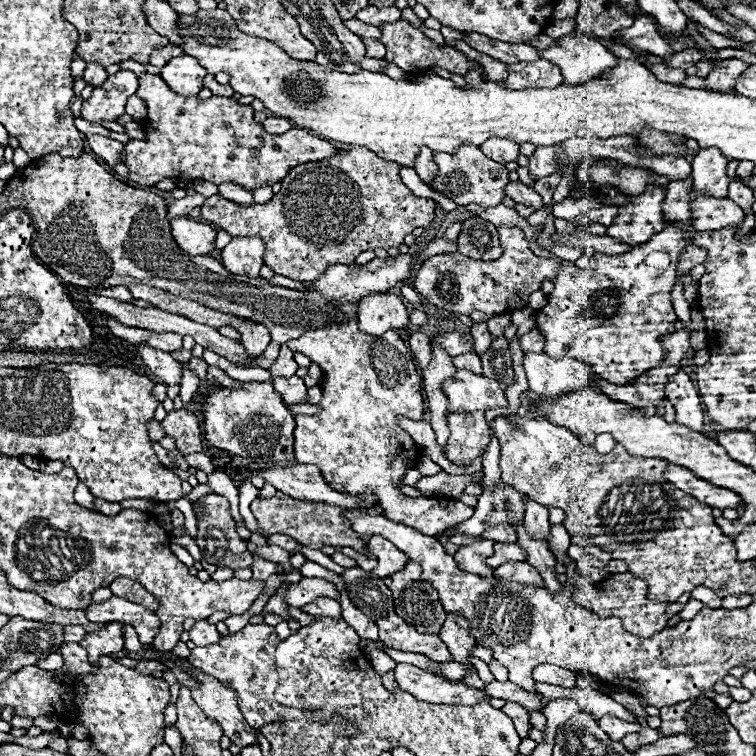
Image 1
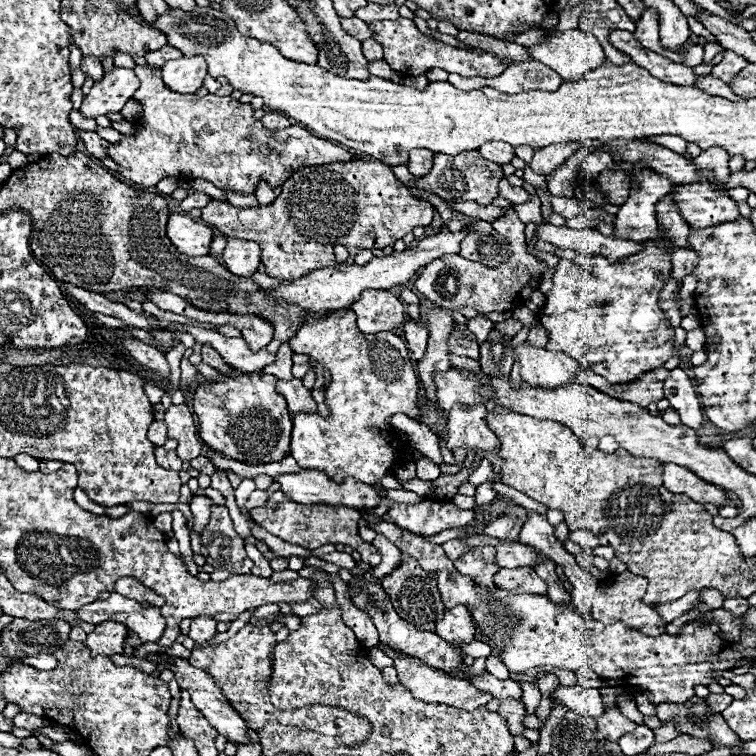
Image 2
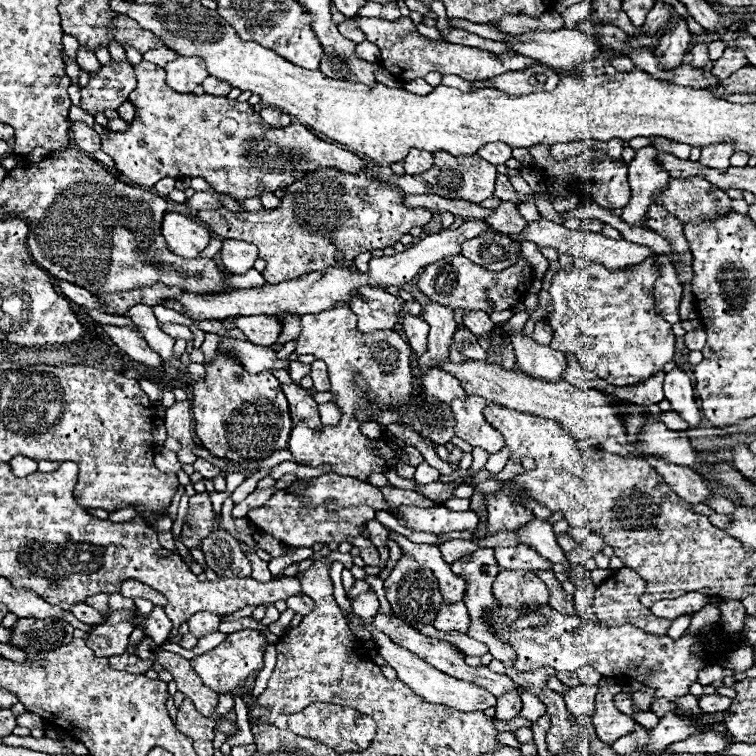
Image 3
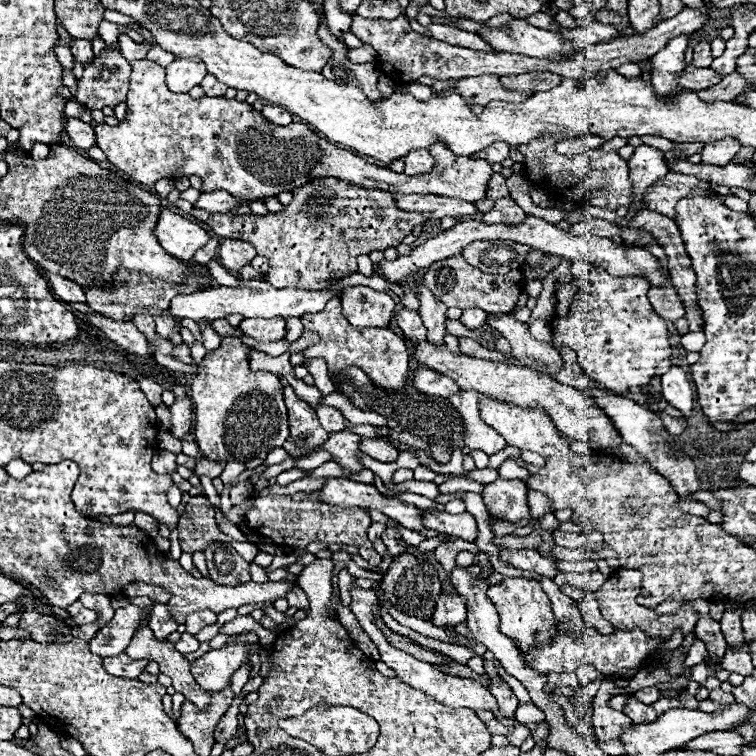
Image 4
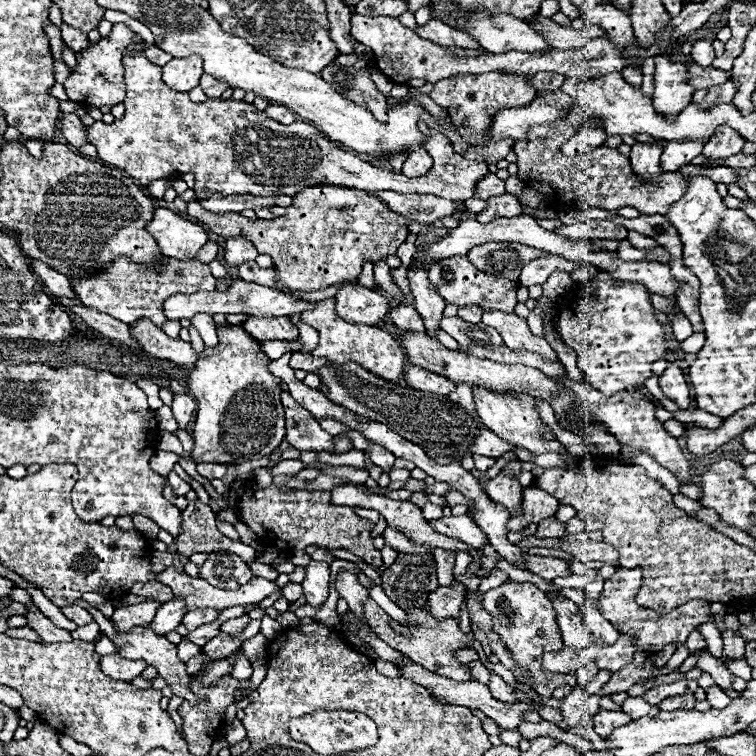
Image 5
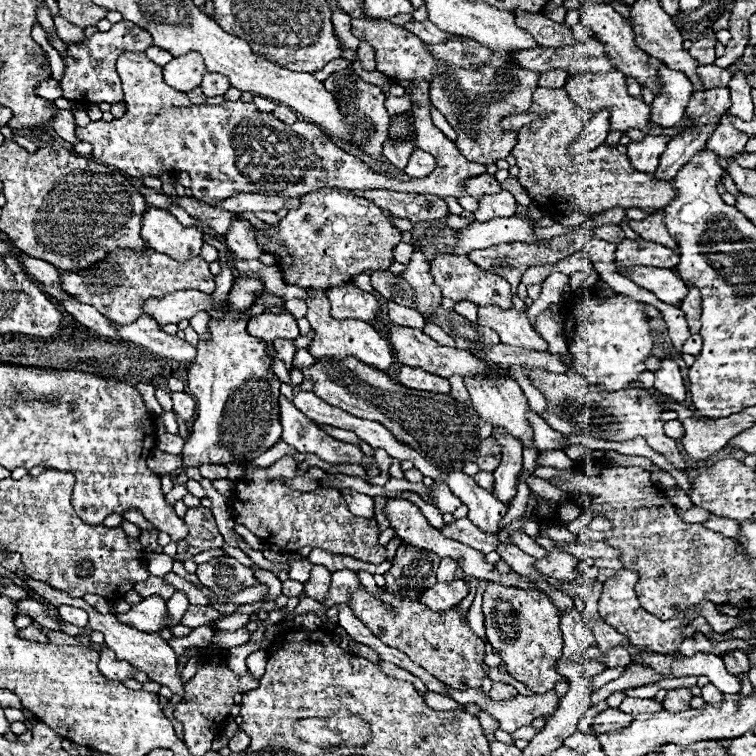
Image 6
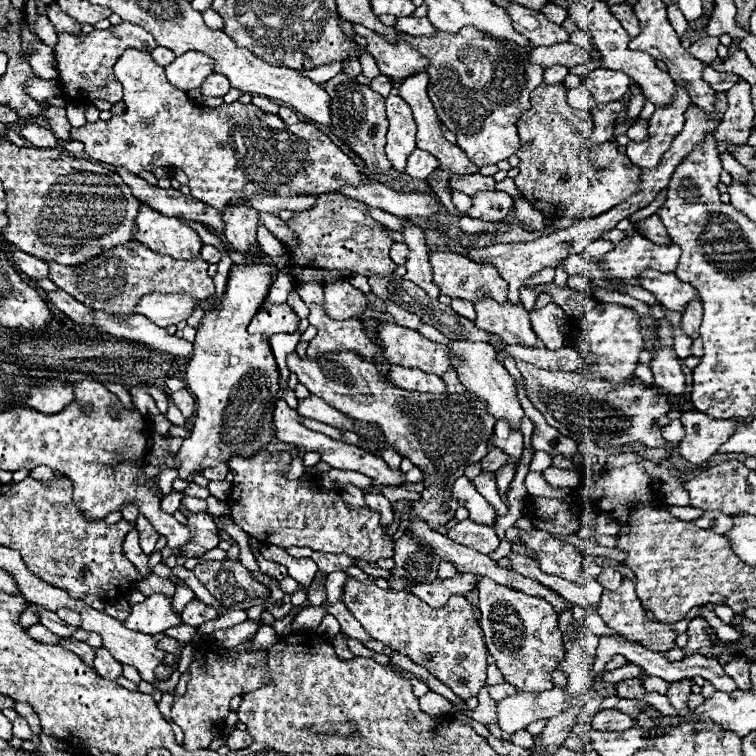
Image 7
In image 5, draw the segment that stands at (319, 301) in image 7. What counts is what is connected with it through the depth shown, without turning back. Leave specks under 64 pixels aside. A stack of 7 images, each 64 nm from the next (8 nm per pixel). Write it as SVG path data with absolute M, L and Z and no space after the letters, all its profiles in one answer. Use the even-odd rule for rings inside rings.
M334 298L322 300L318 302L318 306L310 312L302 312L302 322L316 328L320 334L320 344L310 352L316 358L328 358L328 362L332 364L346 364L346 362L356 362L360 366L364 366L368 372L372 372L378 378L386 378L388 382L398 382L402 372L404 372L404 348L400 346L400 342L376 328L376 326L366 326L366 324L350 324L346 320L342 320L336 312L334 312Z

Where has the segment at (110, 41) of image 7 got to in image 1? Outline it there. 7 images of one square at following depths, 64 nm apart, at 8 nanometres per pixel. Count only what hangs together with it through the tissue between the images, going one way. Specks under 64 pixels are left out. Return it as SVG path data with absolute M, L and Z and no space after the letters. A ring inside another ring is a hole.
M120 70L118 74L108 76L108 80L100 88L94 88L92 98L84 100L82 118L88 120L88 122L96 122L96 124L102 124L104 120L106 122L116 122L124 114L124 104L126 104L128 96L132 96L136 90L138 90L138 78L134 76L134 72Z

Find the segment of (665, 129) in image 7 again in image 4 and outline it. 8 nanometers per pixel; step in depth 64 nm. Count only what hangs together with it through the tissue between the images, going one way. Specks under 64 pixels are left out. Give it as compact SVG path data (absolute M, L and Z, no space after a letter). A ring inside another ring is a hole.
M688 34L672 38L658 54L652 56L652 84L660 96L672 96L680 92L678 74L686 68L684 52L688 46ZM638 146L634 150L634 156L628 160L630 168L630 182L634 188L634 202L628 206L626 218L634 218L636 212L640 212L644 206L644 194L652 184L656 184L662 176L666 176L668 166L664 162L664 152L652 148L652 146Z

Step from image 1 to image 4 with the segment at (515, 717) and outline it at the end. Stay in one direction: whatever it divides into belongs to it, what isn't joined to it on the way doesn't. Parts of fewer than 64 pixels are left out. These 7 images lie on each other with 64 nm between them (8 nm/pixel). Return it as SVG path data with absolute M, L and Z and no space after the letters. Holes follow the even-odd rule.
M492 682L492 684L490 684L490 692L494 694L494 698L496 698L496 702L498 702L498 712L500 712L504 718L512 718L514 712L516 712L516 708L518 708L518 704L520 704L518 698L516 698L516 694L512 692L512 688L506 686L506 684Z

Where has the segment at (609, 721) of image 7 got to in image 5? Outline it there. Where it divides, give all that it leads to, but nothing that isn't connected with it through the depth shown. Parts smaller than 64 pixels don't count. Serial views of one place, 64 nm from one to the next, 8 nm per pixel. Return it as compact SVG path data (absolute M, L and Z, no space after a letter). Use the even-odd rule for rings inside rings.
M598 710L594 716L594 728L602 738L606 734L612 734L618 726L626 726L626 722L632 722L632 718L624 712L614 712L614 710Z

